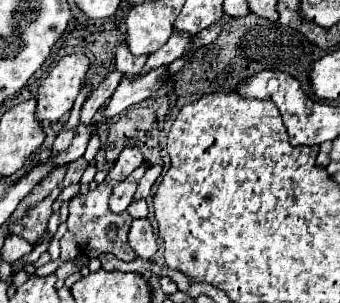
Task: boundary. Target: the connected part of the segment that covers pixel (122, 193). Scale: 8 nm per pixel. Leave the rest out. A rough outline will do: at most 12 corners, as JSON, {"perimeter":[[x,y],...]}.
{"perimeter":[[148,164],[138,166],[126,180],[114,186],[110,210],[120,214],[130,206],[138,180]]}

